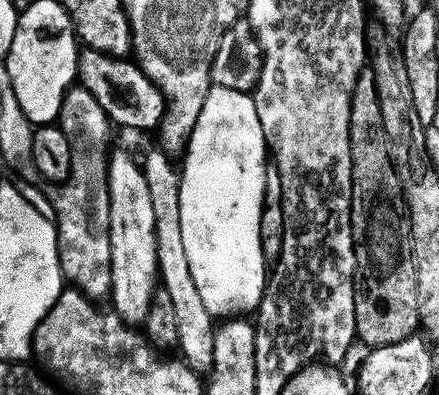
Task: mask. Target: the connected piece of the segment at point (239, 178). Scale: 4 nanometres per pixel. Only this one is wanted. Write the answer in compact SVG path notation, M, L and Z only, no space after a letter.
M214 85L205 95L205 103L197 117L197 123L193 125L193 132L187 139L187 149L184 151L183 158L185 158L185 170L183 168L180 171L181 219L183 220L183 248L187 252L187 264L191 272L191 280L195 280L195 288L199 288L199 297L203 299L203 304L207 304L207 312L213 315L214 319L232 320L238 316L249 316L247 315L249 313L252 315L264 299L267 281L267 262L262 257L260 242L261 211L265 207L267 195L267 179L265 180L267 147L263 136L263 124L259 124L259 112L253 94Z

